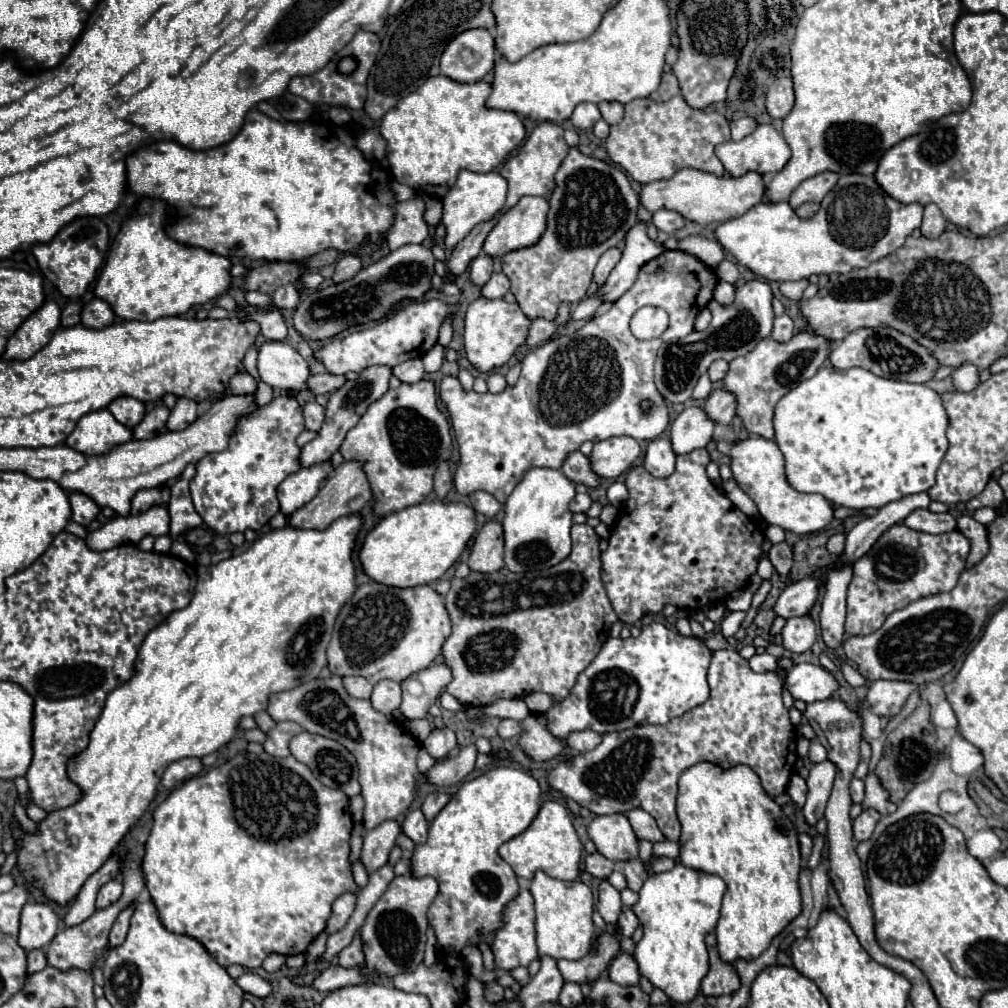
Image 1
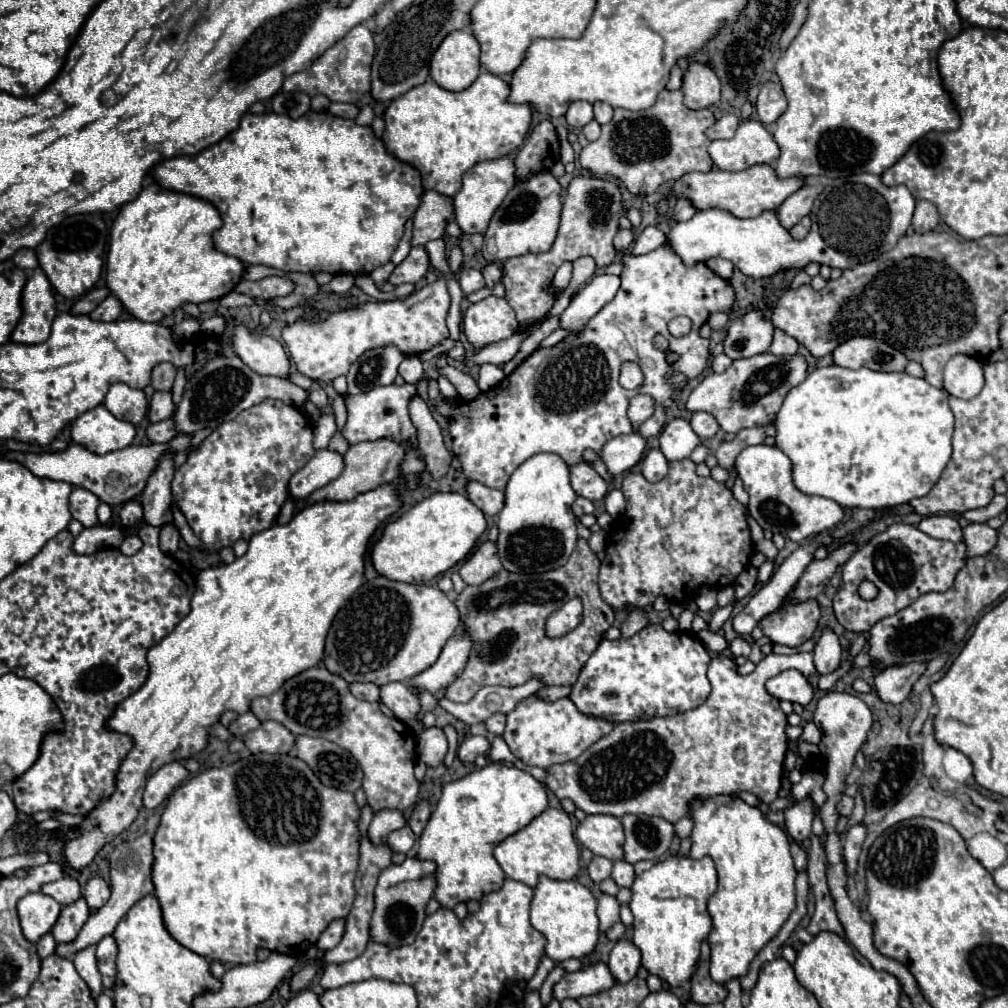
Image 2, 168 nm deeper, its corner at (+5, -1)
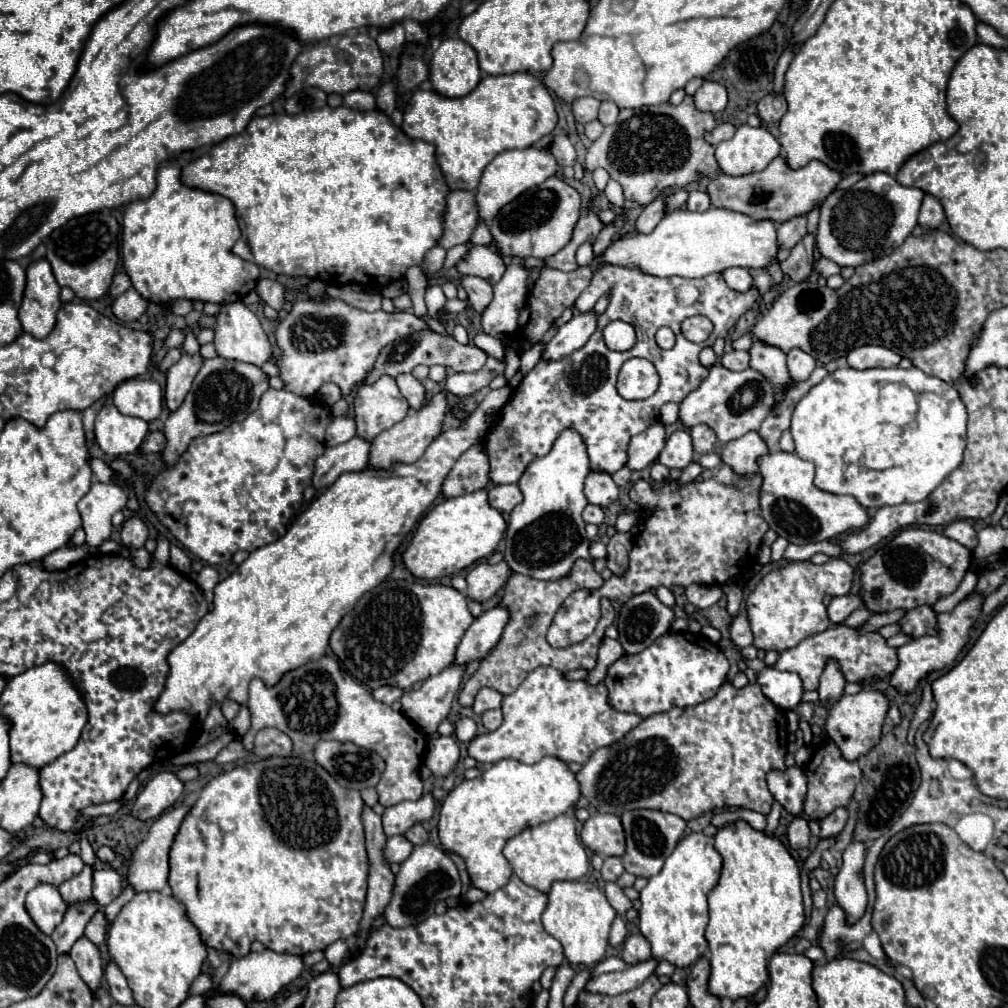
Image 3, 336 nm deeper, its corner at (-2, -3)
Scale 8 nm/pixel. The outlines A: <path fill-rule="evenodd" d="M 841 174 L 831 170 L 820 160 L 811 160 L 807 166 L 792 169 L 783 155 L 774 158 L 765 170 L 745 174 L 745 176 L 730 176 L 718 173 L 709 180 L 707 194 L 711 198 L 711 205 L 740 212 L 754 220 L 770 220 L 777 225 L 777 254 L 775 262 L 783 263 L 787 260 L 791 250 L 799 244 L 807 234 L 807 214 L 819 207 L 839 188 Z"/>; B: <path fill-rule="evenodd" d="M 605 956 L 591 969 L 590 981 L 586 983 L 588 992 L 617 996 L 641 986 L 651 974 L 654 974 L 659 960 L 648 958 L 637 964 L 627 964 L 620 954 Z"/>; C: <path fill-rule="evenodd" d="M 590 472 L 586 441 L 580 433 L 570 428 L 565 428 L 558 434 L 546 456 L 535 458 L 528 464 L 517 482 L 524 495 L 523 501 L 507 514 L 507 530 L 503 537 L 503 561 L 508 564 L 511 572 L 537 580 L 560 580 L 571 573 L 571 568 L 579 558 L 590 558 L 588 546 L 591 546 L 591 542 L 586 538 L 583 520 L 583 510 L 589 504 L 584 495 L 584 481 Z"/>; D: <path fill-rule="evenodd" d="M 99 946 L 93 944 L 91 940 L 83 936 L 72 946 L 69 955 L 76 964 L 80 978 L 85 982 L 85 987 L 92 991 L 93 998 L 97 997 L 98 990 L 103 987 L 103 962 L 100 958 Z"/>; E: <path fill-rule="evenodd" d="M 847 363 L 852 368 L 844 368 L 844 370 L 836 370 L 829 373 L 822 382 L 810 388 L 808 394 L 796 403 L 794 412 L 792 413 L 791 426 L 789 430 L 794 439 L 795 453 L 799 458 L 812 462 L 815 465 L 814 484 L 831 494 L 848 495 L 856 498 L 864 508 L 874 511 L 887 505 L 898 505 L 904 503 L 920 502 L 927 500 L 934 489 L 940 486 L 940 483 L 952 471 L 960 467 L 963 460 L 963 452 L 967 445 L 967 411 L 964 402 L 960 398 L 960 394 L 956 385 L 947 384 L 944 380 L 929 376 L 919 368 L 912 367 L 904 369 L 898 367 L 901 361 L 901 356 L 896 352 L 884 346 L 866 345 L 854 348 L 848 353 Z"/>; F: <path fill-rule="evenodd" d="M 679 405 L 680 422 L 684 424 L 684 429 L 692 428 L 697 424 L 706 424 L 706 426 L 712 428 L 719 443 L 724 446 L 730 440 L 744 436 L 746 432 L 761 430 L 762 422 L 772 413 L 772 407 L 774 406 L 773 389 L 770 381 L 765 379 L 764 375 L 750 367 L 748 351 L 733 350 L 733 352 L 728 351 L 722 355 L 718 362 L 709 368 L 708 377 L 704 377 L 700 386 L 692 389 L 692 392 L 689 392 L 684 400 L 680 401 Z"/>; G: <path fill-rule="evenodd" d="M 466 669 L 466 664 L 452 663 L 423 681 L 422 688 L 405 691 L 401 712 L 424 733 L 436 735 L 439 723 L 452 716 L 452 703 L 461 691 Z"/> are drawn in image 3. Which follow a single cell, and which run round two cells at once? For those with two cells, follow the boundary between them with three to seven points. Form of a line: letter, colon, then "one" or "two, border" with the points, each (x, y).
A: two, border (805, 216), (795, 215), (777, 225)
B: one
C: one
D: one
E: two, border (897, 366), (870, 367), (868, 369), (852, 368)
F: two, border (718, 362), (732, 370), (741, 370), (749, 367)
G: one

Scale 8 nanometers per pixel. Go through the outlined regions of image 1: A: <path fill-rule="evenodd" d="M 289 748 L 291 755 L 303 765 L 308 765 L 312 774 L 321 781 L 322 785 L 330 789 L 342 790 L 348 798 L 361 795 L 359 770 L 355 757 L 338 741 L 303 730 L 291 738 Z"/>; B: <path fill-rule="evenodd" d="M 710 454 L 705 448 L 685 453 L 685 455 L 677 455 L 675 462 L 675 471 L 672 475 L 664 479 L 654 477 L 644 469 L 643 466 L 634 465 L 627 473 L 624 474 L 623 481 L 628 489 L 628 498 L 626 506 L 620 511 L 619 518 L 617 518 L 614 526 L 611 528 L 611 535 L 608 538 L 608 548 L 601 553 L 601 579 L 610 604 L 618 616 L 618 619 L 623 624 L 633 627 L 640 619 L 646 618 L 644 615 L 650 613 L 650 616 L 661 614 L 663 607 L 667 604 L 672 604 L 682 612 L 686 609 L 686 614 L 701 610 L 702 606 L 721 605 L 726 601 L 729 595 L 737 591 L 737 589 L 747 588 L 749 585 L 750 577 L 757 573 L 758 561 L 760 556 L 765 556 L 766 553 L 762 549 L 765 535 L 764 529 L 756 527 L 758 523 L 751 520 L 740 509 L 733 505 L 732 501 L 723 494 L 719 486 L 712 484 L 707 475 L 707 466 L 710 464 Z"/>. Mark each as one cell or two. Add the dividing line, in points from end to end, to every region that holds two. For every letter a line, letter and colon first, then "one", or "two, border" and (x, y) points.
A: one
B: one

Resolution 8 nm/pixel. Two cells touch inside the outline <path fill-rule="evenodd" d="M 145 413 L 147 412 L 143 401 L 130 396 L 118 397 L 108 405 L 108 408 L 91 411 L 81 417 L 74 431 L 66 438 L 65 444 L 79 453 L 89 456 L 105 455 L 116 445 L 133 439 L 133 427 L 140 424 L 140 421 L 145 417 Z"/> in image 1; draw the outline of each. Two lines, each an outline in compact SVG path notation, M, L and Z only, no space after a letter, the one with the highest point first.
M130 396L114 399L108 405L108 409L118 422L130 429L140 424L140 421L145 417L145 413L147 413L145 403Z
M108 408L81 417L65 444L89 456L105 455L110 449L133 439L133 429L122 425Z

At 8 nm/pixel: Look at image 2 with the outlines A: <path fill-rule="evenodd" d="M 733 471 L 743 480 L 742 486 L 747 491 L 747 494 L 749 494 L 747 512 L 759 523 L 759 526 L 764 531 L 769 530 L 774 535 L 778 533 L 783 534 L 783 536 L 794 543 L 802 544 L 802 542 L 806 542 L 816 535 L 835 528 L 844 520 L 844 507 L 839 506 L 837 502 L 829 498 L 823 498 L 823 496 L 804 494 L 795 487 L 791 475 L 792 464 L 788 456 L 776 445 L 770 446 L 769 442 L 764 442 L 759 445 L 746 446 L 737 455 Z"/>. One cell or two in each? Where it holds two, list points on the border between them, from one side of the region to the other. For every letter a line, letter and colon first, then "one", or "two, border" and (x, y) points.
A: one

